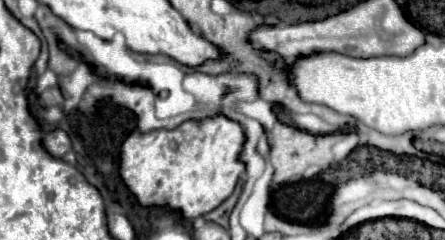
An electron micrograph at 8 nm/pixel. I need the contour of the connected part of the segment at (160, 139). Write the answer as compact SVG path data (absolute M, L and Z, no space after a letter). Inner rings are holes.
M224 114L204 118L204 120L188 120L174 130L154 130L148 134L132 132L122 144L120 174L126 186L130 188L130 192L140 200L140 204L170 206L178 210L184 218L194 220L220 206L234 192L240 174L246 170L244 162L240 160L244 142L246 142L244 128L236 120L226 118Z

